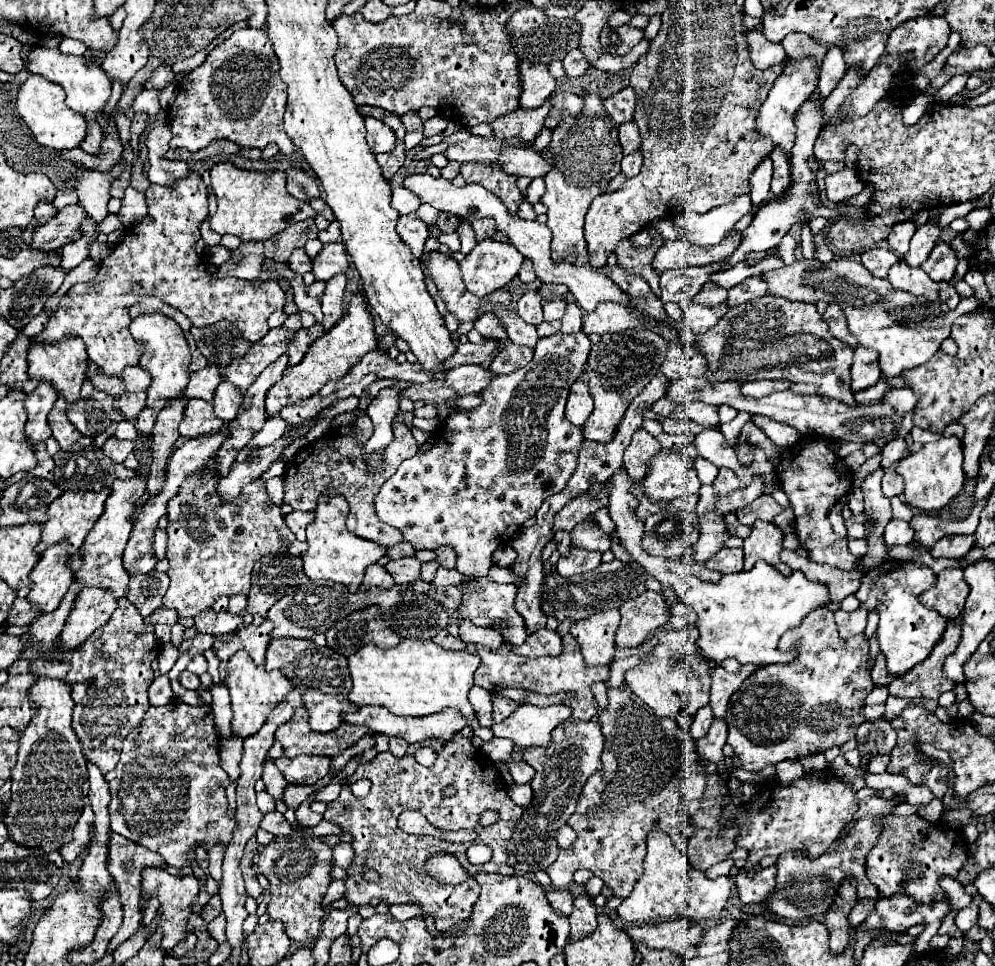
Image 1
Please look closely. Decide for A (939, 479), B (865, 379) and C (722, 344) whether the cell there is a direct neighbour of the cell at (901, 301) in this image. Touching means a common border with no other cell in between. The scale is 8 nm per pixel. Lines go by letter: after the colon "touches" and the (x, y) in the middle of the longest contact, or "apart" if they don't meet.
A: apart
B: touches (878, 355)
C: touches (791, 299)

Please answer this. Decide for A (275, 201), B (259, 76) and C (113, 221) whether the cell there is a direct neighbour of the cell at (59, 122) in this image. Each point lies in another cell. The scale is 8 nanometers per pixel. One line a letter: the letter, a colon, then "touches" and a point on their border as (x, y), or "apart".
A: apart
B: apart
C: apart

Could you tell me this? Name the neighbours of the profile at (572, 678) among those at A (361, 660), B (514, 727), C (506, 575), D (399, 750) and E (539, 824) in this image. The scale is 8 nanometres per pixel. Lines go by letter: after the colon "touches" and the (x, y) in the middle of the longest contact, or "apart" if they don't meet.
A: touches (476, 669)
B: touches (569, 707)
C: apart
D: apart
E: touches (582, 721)

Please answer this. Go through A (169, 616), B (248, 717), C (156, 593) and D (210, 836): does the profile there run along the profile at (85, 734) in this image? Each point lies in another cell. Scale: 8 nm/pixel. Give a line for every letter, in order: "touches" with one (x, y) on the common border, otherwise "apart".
A: touches (146, 621)
B: apart
C: touches (134, 607)
D: touches (124, 739)

